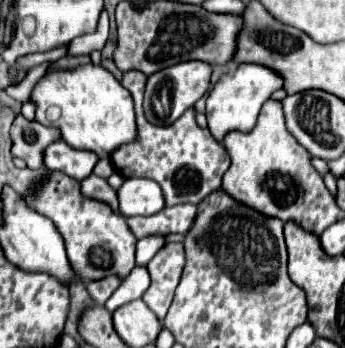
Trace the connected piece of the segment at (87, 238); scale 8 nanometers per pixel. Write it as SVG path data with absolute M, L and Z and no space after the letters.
M52 172L36 192L26 196L26 202L46 218L52 218L62 240L66 242L66 256L70 260L72 270L82 282L100 280L104 276L120 276L126 278L130 270L136 266L134 262L134 246L136 238L132 236L126 218L116 214L106 202L98 202L82 196L78 180L72 180L60 172Z

